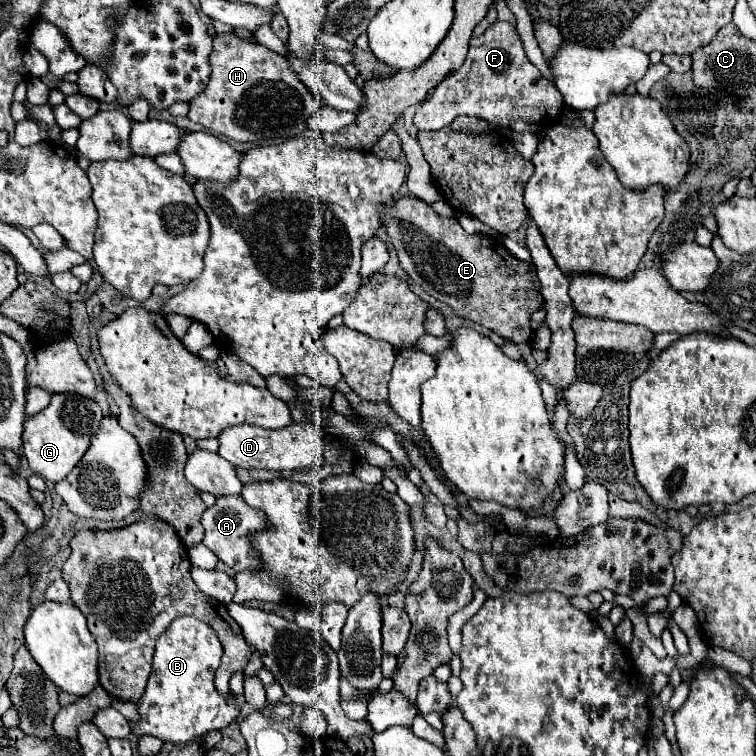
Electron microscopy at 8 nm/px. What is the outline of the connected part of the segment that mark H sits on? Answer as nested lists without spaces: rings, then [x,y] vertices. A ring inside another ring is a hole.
[[[221,33],[213,35],[213,49],[209,53],[209,65],[211,65],[211,75],[207,81],[207,87],[191,99],[191,109],[189,109],[189,119],[203,125],[205,129],[211,129],[215,133],[221,133],[229,139],[235,141],[261,141],[261,139],[275,139],[275,137],[295,137],[303,131],[307,131],[307,119],[311,119],[321,107],[323,101],[315,97],[313,91],[299,79],[299,75],[291,69],[289,61],[259,45],[259,43],[249,43],[249,41],[239,41],[233,33]]]

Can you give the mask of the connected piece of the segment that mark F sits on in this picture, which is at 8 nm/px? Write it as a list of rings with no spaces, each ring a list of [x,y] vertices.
[[[495,21],[481,37],[471,39],[467,73],[455,71],[441,81],[429,101],[415,113],[415,127],[421,131],[439,131],[457,115],[479,117],[487,123],[513,131],[541,133],[553,127],[563,113],[563,97],[559,91],[541,79],[539,69],[527,59],[521,37],[509,21]]]

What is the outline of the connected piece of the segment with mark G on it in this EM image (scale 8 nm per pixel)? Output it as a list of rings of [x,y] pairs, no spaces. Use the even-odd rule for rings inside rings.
[[[53,395],[51,403],[33,417],[25,419],[23,431],[23,455],[29,461],[29,467],[41,475],[45,481],[59,483],[65,475],[81,461],[85,451],[91,445],[91,437],[99,431],[103,421],[103,411],[93,399],[79,395]],[[67,405],[67,407],[65,407]]]

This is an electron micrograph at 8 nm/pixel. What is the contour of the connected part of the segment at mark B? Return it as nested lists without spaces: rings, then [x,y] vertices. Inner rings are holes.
[[[177,617],[157,639],[153,671],[145,695],[139,701],[141,723],[129,723],[131,731],[135,735],[153,735],[171,743],[187,743],[211,729],[229,725],[239,715],[239,709],[233,697],[219,695],[213,685],[221,651],[221,643],[211,627],[195,617]]]

